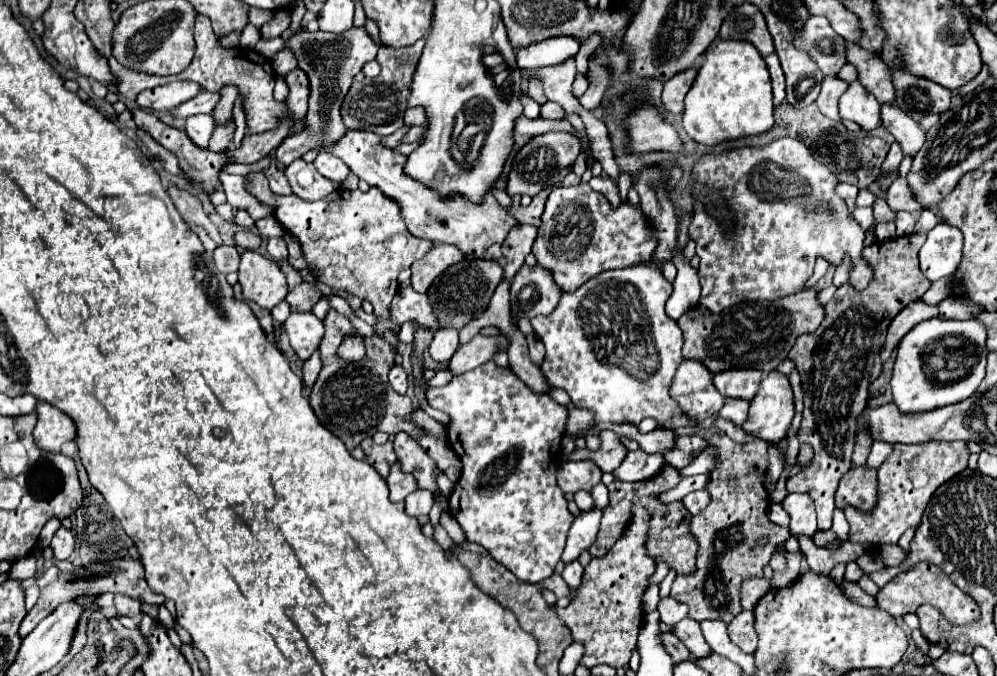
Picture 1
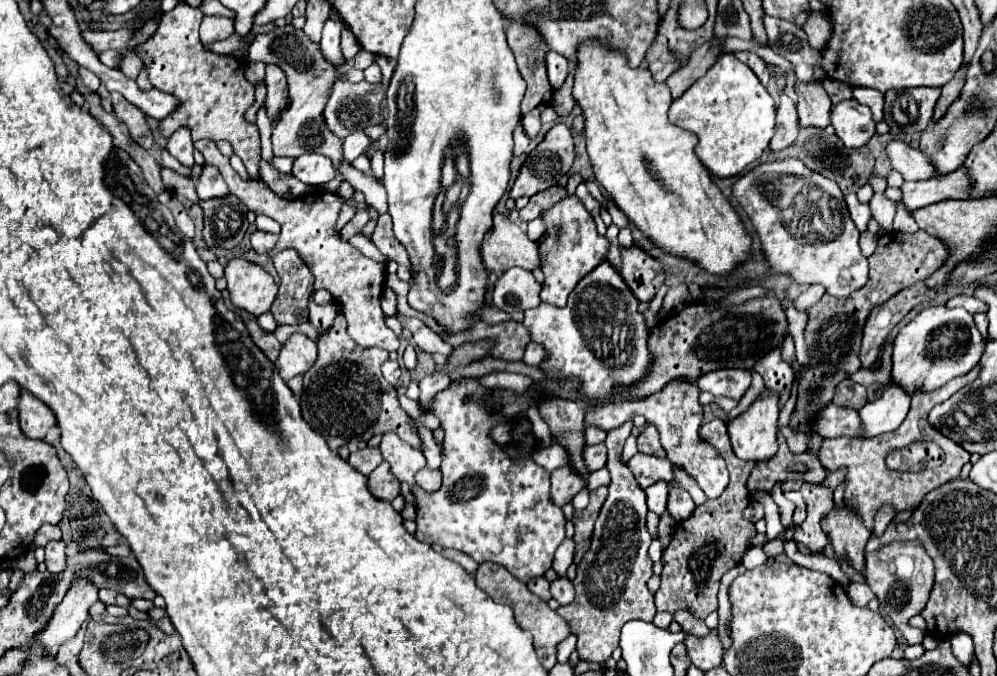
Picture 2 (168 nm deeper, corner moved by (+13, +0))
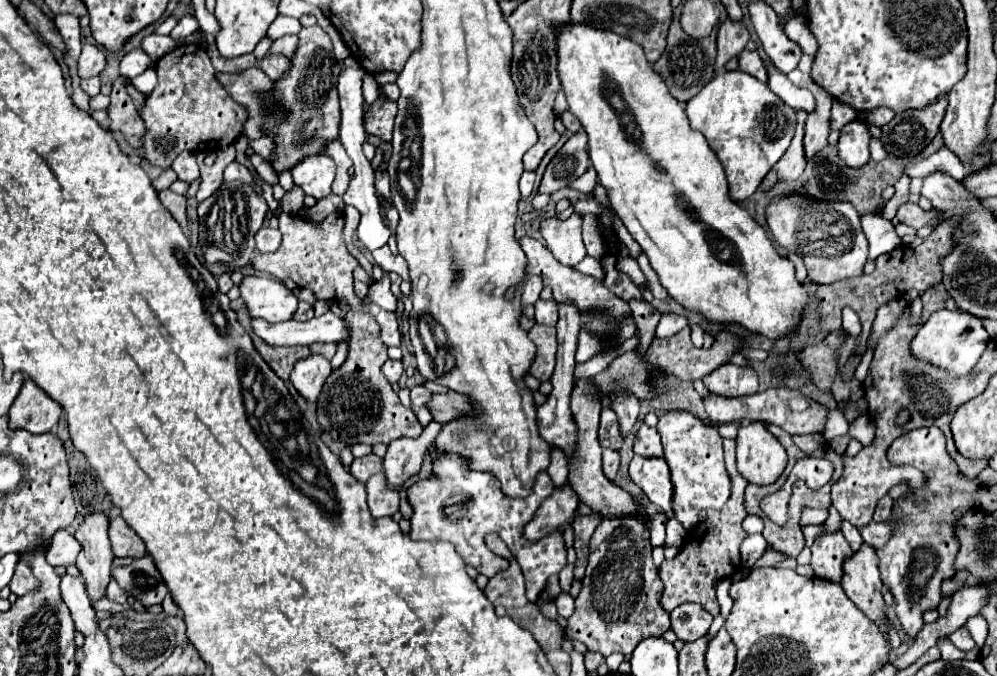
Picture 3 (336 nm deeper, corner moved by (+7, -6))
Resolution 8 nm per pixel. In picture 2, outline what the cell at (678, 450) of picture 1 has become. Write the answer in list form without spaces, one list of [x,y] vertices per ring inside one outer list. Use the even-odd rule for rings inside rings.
[[[648,426],[638,434],[638,452],[652,454],[658,458],[666,456],[666,452],[660,448],[660,436],[658,436],[658,430],[654,426]]]

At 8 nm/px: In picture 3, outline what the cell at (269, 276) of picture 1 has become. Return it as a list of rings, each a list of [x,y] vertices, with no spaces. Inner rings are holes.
[[[246,276],[240,284],[240,292],[250,316],[268,322],[292,320],[298,306],[298,298],[284,286],[284,282],[266,276]]]

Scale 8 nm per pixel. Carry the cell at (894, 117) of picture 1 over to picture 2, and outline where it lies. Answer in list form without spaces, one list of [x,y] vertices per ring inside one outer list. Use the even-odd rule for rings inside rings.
[[[890,140],[886,152],[892,168],[898,170],[904,180],[928,180],[936,174],[930,160],[904,140]]]

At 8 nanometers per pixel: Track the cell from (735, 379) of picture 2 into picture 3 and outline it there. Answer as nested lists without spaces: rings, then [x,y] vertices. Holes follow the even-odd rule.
[[[726,362],[702,380],[706,388],[718,396],[748,396],[758,392],[758,374],[750,366],[734,366]]]

